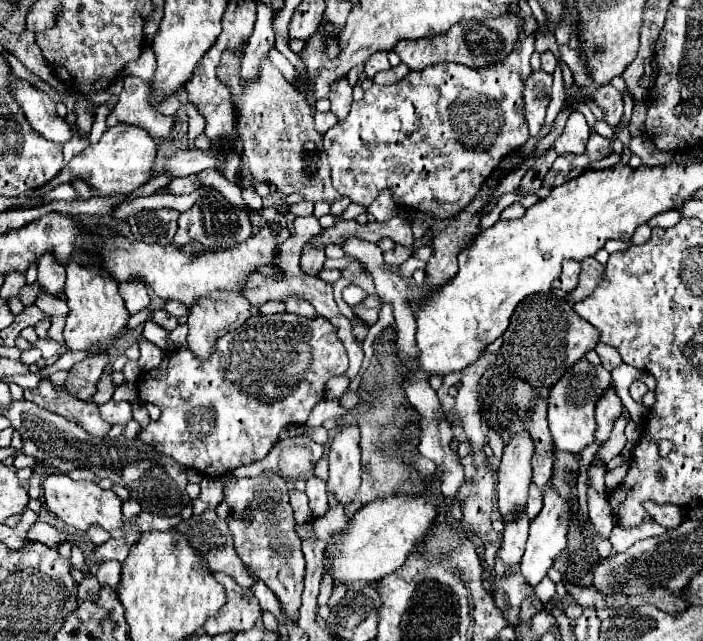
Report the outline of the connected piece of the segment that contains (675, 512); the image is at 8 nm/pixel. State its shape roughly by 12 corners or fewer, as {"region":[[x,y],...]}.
{"region":[[644,503],[656,523],[666,529],[676,529],[684,523],[678,505]]}

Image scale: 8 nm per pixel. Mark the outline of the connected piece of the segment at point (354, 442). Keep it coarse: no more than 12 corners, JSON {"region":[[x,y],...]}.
{"region":[[358,427],[330,445],[326,491],[342,507],[362,483]]}

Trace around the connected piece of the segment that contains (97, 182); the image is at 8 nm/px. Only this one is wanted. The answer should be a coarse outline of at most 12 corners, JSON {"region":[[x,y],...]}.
{"region":[[118,123],[74,155],[40,195],[86,181],[98,195],[150,179],[156,141]]}

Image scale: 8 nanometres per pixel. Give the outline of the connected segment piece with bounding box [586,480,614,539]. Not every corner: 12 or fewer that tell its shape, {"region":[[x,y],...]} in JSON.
{"region":[[588,485],[588,511],[596,533],[608,539],[614,523],[606,493]]}

